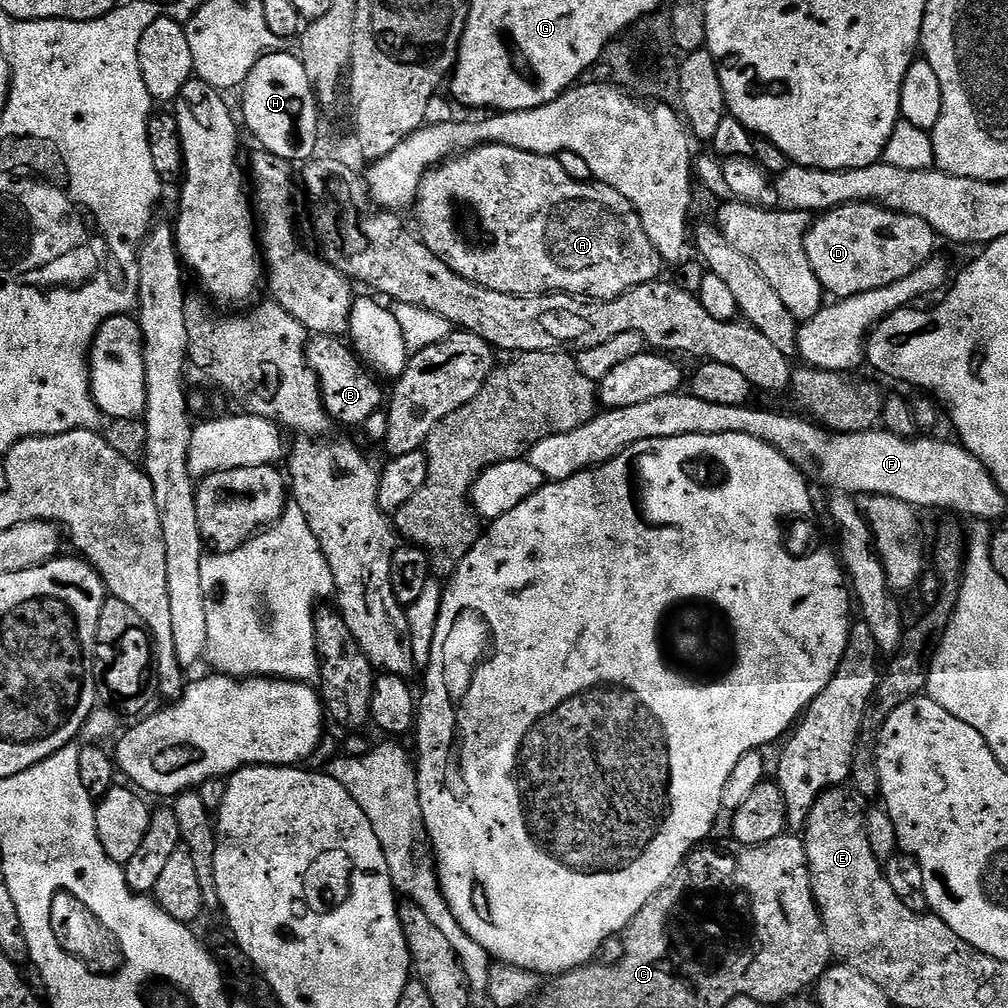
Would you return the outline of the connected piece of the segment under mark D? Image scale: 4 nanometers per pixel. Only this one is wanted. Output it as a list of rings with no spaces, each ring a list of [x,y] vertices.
[[[844,204],[840,208],[831,208],[829,212],[817,215],[804,235],[806,258],[820,287],[832,298],[866,294],[866,290],[878,290],[906,278],[908,274],[914,274],[918,266],[932,259],[937,251],[936,243],[936,231],[926,226],[922,218],[914,218],[905,212],[892,212],[879,204]]]

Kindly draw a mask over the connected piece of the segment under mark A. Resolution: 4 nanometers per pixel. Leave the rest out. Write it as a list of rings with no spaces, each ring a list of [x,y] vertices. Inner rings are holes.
[[[481,144],[479,148],[467,149],[447,160],[443,164],[432,169],[420,184],[420,194],[416,197],[414,213],[416,220],[420,223],[418,235],[430,251],[438,258],[442,258],[462,278],[473,280],[475,284],[486,286],[490,290],[498,290],[502,294],[514,294],[515,296],[542,296],[549,292],[563,292],[565,296],[578,296],[590,300],[613,300],[622,294],[626,294],[634,286],[649,284],[651,280],[661,275],[660,267],[662,261],[660,255],[654,250],[650,238],[646,238],[646,230],[638,218],[632,204],[618,190],[599,182],[585,182],[570,178],[566,170],[562,170],[562,162],[554,156],[543,156],[542,154],[530,154],[526,150],[514,150],[514,146],[502,146],[501,144]],[[452,204],[465,204],[468,208],[476,211],[476,220],[480,223],[482,231],[488,235],[488,244],[472,245],[470,241],[464,240],[460,232],[452,223],[456,220],[456,212]]]

